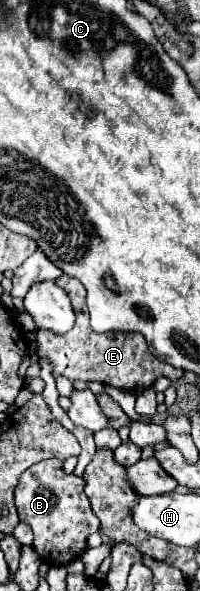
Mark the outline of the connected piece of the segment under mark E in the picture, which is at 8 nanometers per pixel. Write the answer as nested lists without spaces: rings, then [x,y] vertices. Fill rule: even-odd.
[[[66,274],[58,280],[58,286],[64,288],[72,296],[72,300],[78,298],[78,306],[74,300],[76,324],[70,332],[58,336],[56,332],[50,332],[50,330],[38,330],[38,354],[52,360],[54,376],[62,374],[72,382],[74,380],[82,380],[82,382],[96,380],[96,382],[102,382],[108,386],[118,386],[118,388],[126,388],[132,392],[142,392],[144,388],[150,388],[154,384],[154,380],[160,376],[168,376],[172,382],[176,382],[184,374],[184,370],[172,368],[170,364],[152,356],[144,336],[138,332],[132,332],[132,334],[130,332],[108,332],[108,334],[94,332],[90,328],[90,320],[88,320],[84,286]],[[82,298],[84,298],[84,306],[82,306]]]

